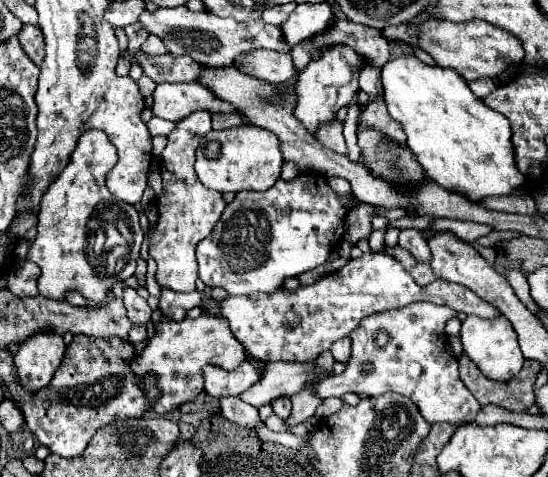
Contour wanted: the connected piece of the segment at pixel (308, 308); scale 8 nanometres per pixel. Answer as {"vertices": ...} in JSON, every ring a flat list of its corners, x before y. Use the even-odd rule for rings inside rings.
{"vertices":[[363,253,361,259,351,259,339,271,327,273,317,283,307,285,307,287,299,287,295,291,277,291,277,293,269,293,269,295,255,293,249,297,229,295,223,301,215,301,211,295,203,293,201,309,211,315,223,315,229,321,233,335,243,343,249,357,253,357,253,359,259,359,259,361,311,361,319,353,327,351,339,337,347,337,361,323,363,317,373,315,373,313,381,313,381,311,389,311,389,309,399,309,399,307,405,307,415,301,431,301,437,305,447,305,451,309,463,311,467,315,477,315,483,319,493,319,493,317,501,315,501,311,497,307,489,305,485,299,481,299,471,289,467,289,459,283,437,279,427,287,419,287,413,281,413,277,403,269,403,265,399,265,393,257,383,255,383,253]]}

